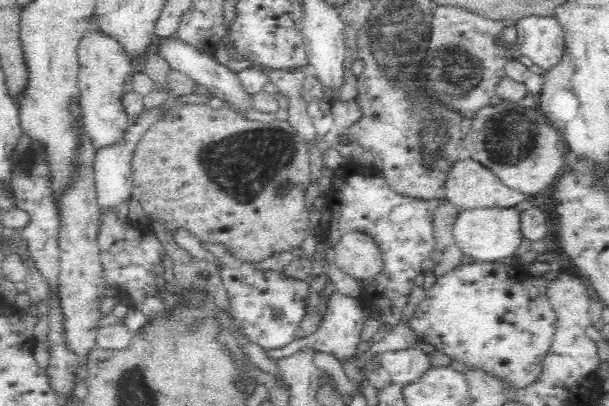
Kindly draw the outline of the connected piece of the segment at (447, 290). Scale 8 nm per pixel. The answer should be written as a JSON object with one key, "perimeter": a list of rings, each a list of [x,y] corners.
{"perimeter":[[[474,262],[472,264],[460,264],[453,267],[450,271],[436,277],[436,281],[431,285],[429,289],[425,291],[424,299],[416,305],[413,316],[407,321],[409,328],[416,334],[418,340],[424,343],[430,343],[434,347],[435,351],[448,357],[448,359],[454,359],[454,361],[460,361],[464,365],[471,366],[470,363],[476,363],[474,366],[480,366],[480,368],[486,368],[489,371],[497,373],[501,379],[509,379],[513,381],[517,387],[524,387],[528,383],[532,383],[540,371],[542,371],[541,359],[547,352],[550,338],[554,333],[554,328],[557,322],[557,315],[555,314],[554,308],[551,306],[547,297],[548,282],[544,276],[529,276],[519,277],[520,269],[518,268],[515,272],[507,270],[507,268],[498,262]]]}

